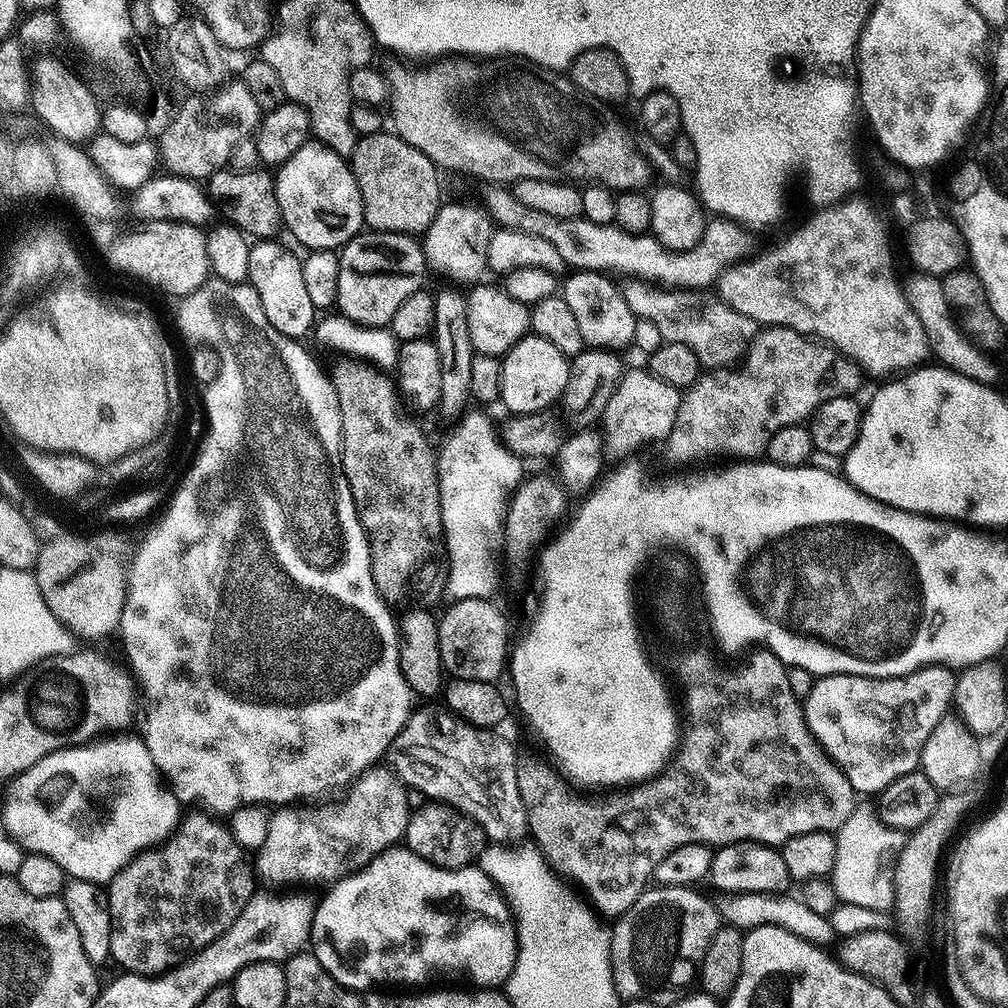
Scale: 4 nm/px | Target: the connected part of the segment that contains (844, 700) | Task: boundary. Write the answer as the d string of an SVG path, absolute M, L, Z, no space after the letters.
M925 666L905 676L822 676L803 697L804 717L824 752L846 774L857 794L879 794L898 778L920 768L922 746L930 730L949 713L957 673L947 666Z

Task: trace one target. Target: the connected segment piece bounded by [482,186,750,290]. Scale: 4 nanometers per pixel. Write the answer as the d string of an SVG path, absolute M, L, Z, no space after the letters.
M507 187L485 188L488 189L484 192L483 207L501 229L534 234L545 242L550 242L550 246L554 246L554 250L562 254L565 265L572 270L605 274L632 272L628 274L637 279L659 282L664 286L704 290L707 289L707 284L715 285L727 268L749 259L750 256L749 229L735 220L709 219L705 223L698 246L685 252L669 252L651 234L632 236L629 232L617 228L615 223L599 224L583 218L553 218L551 214L539 212L518 202L518 198L514 198L514 194Z

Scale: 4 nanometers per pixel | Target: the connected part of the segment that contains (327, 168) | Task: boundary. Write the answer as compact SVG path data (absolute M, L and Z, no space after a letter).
M309 142L304 144L298 150L294 150L294 154L284 164L279 165L278 171L275 173L276 193L278 194L278 206L280 207L280 219L286 232L289 232L294 239L300 244L305 244L305 249L315 250L318 248L331 248L339 250L345 244L349 244L354 237L361 235L362 229L365 227L364 207L362 206L362 194L358 190L358 182L352 173L352 165L341 153L335 152L327 148L325 144L319 142Z

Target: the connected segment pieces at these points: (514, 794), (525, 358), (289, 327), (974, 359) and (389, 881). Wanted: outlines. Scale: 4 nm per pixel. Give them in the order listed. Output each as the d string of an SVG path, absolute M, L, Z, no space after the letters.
M439 706L440 708L420 708L417 707L412 713L412 717L406 722L406 726L399 732L397 738L391 744L387 761L390 763L392 770L396 773L405 785L413 791L419 790L420 793L426 795L427 799L434 802L444 803L450 805L452 808L458 809L459 812L472 818L473 821L481 829L483 829L485 837L493 843L505 843L506 841L516 842L523 839L527 835L528 829L528 815L525 812L525 806L522 802L521 796L518 794L518 774L516 769L518 761L516 761L516 752L512 749L512 744L504 736L499 736L501 733L496 730L489 730L486 728L476 728L472 724L468 724L465 720L461 720L459 716L452 715L447 707Z
M531 334L521 338L502 358L499 403L505 404L509 413L525 416L531 412L543 413L552 403L563 397L570 360L558 350L558 346L546 342L546 338Z
M279 239L256 240L250 247L248 259L247 283L258 294L258 302L262 302L262 310L266 310L266 318L270 318L270 326L282 334L293 338L304 338L313 331L318 320L318 310L314 302L310 302L302 275L303 259L295 256Z
M913 271L905 280L901 281L901 292L904 301L919 318L919 322L926 332L929 353L941 367L946 367L952 372L962 374L964 377L977 381L980 384L997 385L1000 378L1000 370L997 364L992 361L989 355L986 355L981 349L968 339L960 330L951 314L949 303L946 302L943 281L932 274L922 271Z
M393 846L391 848L387 848L382 854L378 854L375 858L370 861L364 868L361 868L358 872L349 872L340 877L339 880L335 881L331 885L332 888L328 893L325 894L324 897L319 897L318 903L316 905L316 913L314 914L314 918L312 919L312 934L310 937L310 951L313 956L318 958L318 962L324 967L324 971L328 973L329 976L332 976L341 984L342 986L346 986L347 988L355 988L357 990L372 990L377 986L384 986L380 984L420 984L416 986L424 986L428 979L431 978L432 975L437 972L440 976L465 976L466 979L469 980L469 985L479 986L481 988L491 988L495 989L497 986L503 985L505 981L507 981L508 976L514 970L514 962L516 961L516 925L512 918L512 912L508 908L507 902L504 900L503 896L500 894L499 888L496 887L496 884L489 876L487 876L479 866L469 866L466 868L440 868L436 864L431 864L430 862L426 862L419 856L418 854L414 854L411 852L407 846Z

